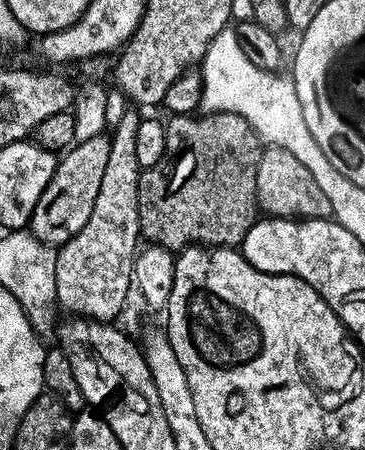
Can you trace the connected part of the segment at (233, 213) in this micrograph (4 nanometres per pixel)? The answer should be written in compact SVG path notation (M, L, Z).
M235 112L170 116L165 126L164 158L160 158L156 166L145 169L138 177L141 239L171 250L191 246L237 249L260 216L256 170L260 170L260 158L264 151L262 139L254 127Z

